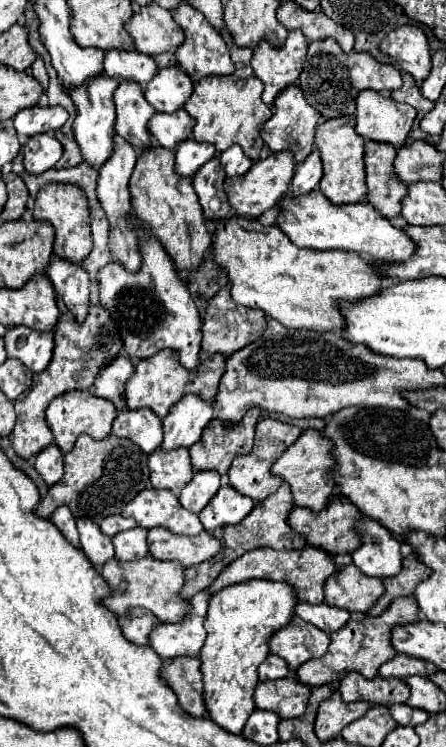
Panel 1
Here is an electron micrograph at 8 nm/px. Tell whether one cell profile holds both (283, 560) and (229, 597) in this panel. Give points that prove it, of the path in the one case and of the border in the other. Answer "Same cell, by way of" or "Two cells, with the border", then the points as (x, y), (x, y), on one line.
Two cells, with the border (210, 596), (217, 594), (217, 591), (229, 585), (236, 585), (253, 579), (266, 579), (274, 582), (285, 582), (293, 586), (298, 599)

